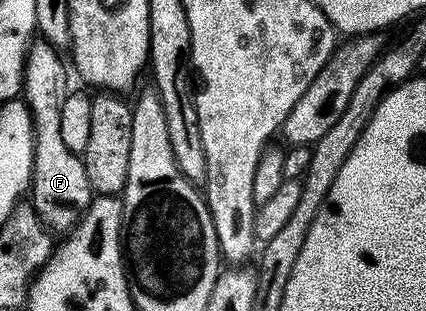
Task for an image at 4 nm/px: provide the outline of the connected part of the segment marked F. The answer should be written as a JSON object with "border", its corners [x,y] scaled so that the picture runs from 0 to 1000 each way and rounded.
{"border":[[[101,132],[77,135],[75,148],[66,158],[66,190],[56,199],[56,273],[52,283],[52,315],[59,331],[63,331],[66,347],[75,354],[75,408],[85,418],[85,463],[80,466],[80,531],[75,534],[75,585],[70,592],[70,662],[75,662],[85,678],[85,695],[103,714],[106,730],[113,733],[115,746],[134,749],[131,743],[143,743],[141,749],[157,749],[169,740],[171,730],[185,717],[188,704],[195,698],[197,682],[207,675],[209,659],[216,653],[221,637],[221,617],[216,598],[211,595],[211,569],[202,569],[202,543],[197,540],[197,518],[190,502],[164,492],[164,479],[155,479],[155,466],[146,453],[146,325],[155,325],[155,312],[164,302],[164,280],[160,280],[160,228],[162,219],[155,212],[150,219],[150,203],[141,193],[143,167],[129,151],[120,151],[113,138]]]}

